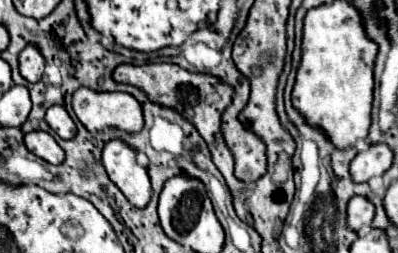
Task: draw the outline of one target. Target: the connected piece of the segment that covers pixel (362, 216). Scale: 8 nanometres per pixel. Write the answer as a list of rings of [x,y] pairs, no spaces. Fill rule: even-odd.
[[[356,195],[350,199],[350,203],[348,203],[348,225],[354,231],[368,227],[372,223],[372,217],[374,217],[374,205],[368,197]]]

